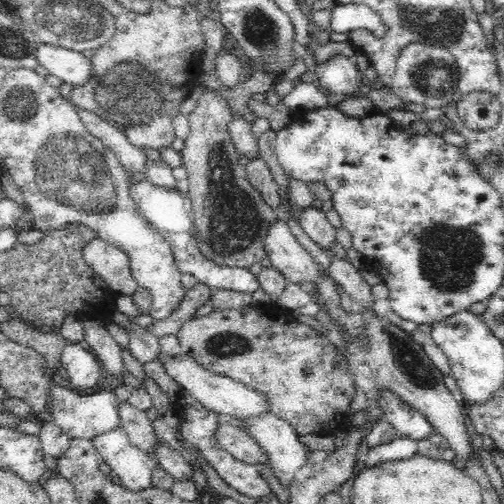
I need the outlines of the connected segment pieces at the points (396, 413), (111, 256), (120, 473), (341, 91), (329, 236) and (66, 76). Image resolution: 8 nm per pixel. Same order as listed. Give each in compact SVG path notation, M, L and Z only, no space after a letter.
M394 394L384 396L383 407L383 419L393 426L398 437L418 442L429 439L435 432L435 428L421 412L400 402Z
M97 237L86 244L84 257L94 272L97 272L119 295L132 296L136 292L139 286L130 272L128 253Z
M122 426L92 440L97 456L111 467L120 484L132 491L152 487L152 470L156 460L133 446Z
M335 55L315 68L316 80L335 99L354 98L359 86L359 72L355 56Z
M311 205L299 213L304 232L323 249L330 249L336 238L337 229L326 219L324 210Z
M42 43L36 48L36 60L46 73L54 74L62 82L78 87L93 78L93 64L81 52Z

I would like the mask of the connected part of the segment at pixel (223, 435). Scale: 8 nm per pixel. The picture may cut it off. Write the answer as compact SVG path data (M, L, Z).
M224 424L218 432L218 441L222 448L234 456L236 460L249 465L266 464L270 467L268 453L247 432L230 424Z

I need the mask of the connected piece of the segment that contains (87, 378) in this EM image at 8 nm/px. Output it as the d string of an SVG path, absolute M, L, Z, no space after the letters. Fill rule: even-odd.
M78 343L68 344L61 354L61 366L69 375L69 383L78 388L95 387L102 380L103 369L94 354Z

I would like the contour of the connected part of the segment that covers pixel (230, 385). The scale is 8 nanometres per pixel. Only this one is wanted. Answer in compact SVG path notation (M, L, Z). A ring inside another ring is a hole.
M164 353L158 355L166 369L166 373L174 378L174 381L178 383L181 390L190 391L190 395L194 395L204 407L212 412L218 415L228 414L228 416L232 417L237 416L237 418L254 418L254 416L270 413L268 399L266 399L266 395L262 395L262 392L250 389L230 378L206 371L186 354L178 359L170 359Z

